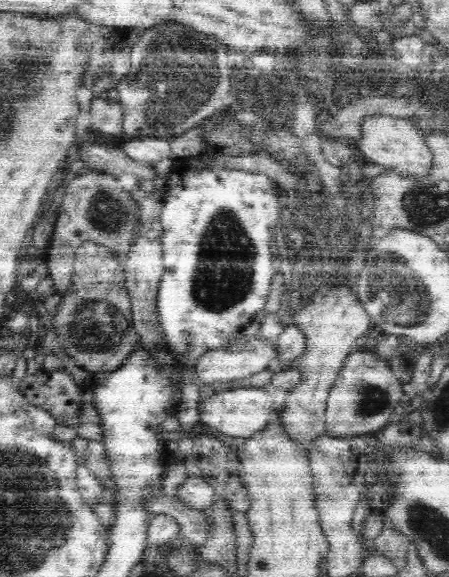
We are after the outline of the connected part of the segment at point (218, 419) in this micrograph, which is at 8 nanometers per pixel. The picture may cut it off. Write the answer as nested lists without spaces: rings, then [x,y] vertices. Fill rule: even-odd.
[[[242,387],[229,389],[210,398],[200,401],[200,423],[220,431],[230,437],[252,437],[256,432],[266,429],[273,419],[278,416],[274,409],[272,395],[259,387]]]

